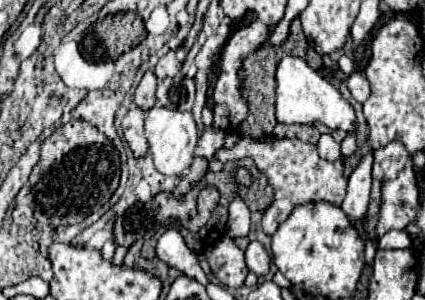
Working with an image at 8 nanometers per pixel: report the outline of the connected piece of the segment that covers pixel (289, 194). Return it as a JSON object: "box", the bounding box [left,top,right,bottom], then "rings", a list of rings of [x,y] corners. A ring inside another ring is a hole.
{"box":[216,138,346,234],"rings":[[[240,138],[238,144],[232,150],[218,150],[216,158],[222,162],[236,160],[250,156],[256,166],[266,174],[268,182],[274,188],[274,202],[266,208],[262,218],[262,230],[266,234],[274,234],[274,230],[290,216],[290,210],[294,206],[300,206],[302,202],[334,202],[334,206],[340,206],[346,196],[346,178],[344,170],[340,170],[340,160],[330,162],[322,160],[318,156],[316,146],[300,142],[300,140],[288,140],[288,138],[272,138],[272,140],[248,140]]]}

